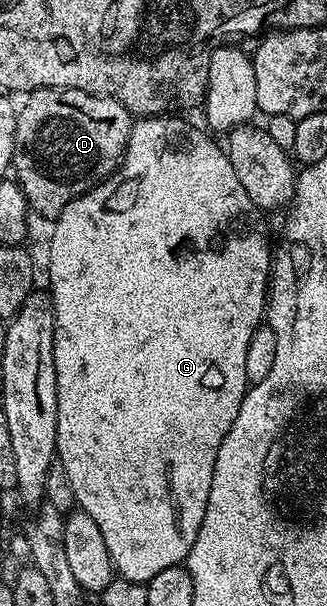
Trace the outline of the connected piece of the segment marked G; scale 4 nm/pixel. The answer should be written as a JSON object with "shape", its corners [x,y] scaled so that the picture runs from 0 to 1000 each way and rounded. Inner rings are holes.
{"shape":[[[434,191],[398,210],[398,228],[385,233],[385,252],[370,267],[361,269],[358,281],[315,294],[297,307],[275,309],[263,318],[242,327],[223,327],[202,338],[165,368],[165,388],[153,404],[153,429],[147,434],[147,454],[153,452],[153,485],[165,490],[159,510],[165,513],[165,606],[171,607],[171,733],[177,734],[174,761],[196,766],[196,779],[208,779],[208,794],[220,799],[229,830],[294,865],[306,870],[306,878],[318,884],[318,898],[330,898],[330,911],[349,924],[349,939],[370,952],[394,960],[459,960],[477,944],[502,944],[502,937],[554,934],[581,916],[587,898],[599,898],[599,878],[612,878],[612,865],[624,865],[624,845],[636,838],[636,812],[648,812],[648,779],[661,772],[661,752],[673,733],[685,733],[685,719],[709,706],[722,686],[734,680],[734,667],[746,660],[758,642],[752,630],[752,596],[765,591],[765,563],[777,558],[777,550],[789,545],[789,536],[804,536],[807,513],[820,505],[820,467],[832,450],[832,399],[813,388],[813,366],[804,348],[789,345],[789,338],[765,328],[758,317],[746,317],[746,304],[722,297],[722,284],[703,269],[703,257],[676,239],[667,241],[639,228],[645,223],[627,213],[602,215],[581,201],[566,201],[557,191]]]}

